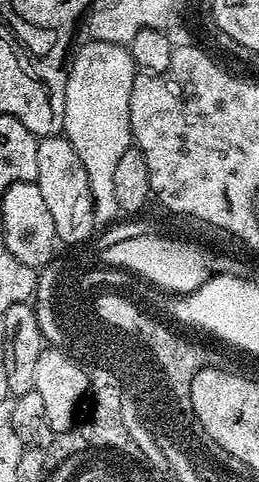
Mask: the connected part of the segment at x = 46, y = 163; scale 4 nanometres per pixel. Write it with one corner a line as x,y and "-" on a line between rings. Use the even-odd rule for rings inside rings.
64,135
44,136
37,141
38,153
35,182
54,220
56,234
63,245
80,244
95,235
98,221
93,206
89,176
73,144

